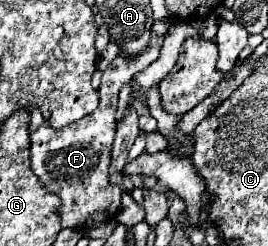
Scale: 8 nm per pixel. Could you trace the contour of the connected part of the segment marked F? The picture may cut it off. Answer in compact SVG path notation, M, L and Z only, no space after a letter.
M153 35L151 45L137 57L115 57L103 71L99 87L99 107L95 113L67 125L65 129L51 129L43 123L35 133L31 133L31 169L41 179L45 189L61 197L61 227L63 229L87 229L97 221L107 221L115 217L121 207L121 189L109 183L109 163L111 145L115 137L115 111L119 89L125 83L123 75L135 75L159 59L165 35Z

